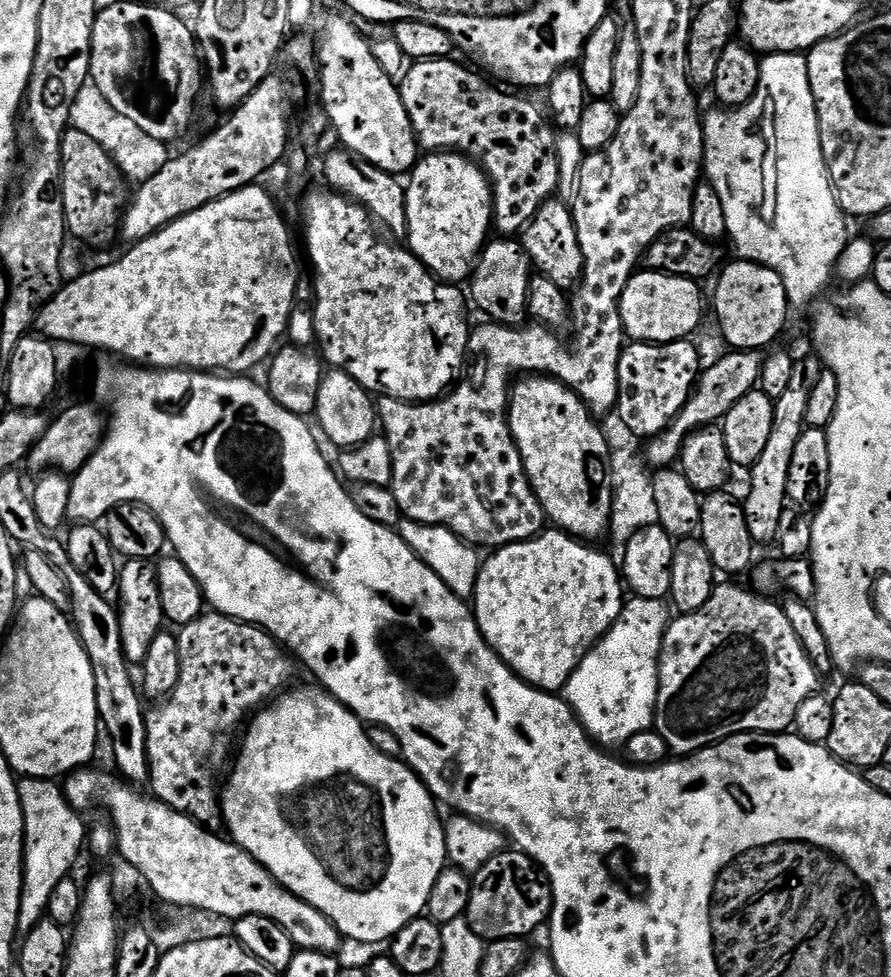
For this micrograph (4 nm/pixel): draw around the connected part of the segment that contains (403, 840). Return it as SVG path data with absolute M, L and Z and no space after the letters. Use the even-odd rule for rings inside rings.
M319 686L295 688L277 696L247 721L246 731L234 756L234 767L227 773L222 784L220 813L224 816L224 828L232 843L253 856L283 888L302 898L302 902L314 906L314 910L326 914L326 918L334 922L345 941L357 940L360 944L391 941L392 937L397 936L411 920L421 919L425 915L430 890L434 890L438 874L442 874L442 870L448 864L444 837L445 821L442 816L440 820L439 814L436 813L437 801L403 759L395 760L390 758L390 754L382 754L382 750L378 750L374 742L370 742L368 729L363 720L359 720L350 709L342 706L342 702L335 700L329 692L325 692Z

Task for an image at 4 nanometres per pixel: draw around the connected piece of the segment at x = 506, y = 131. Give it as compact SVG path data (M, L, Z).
M497 86L492 92L492 132L482 132L482 148L466 148L460 152L461 156L475 160L492 183L492 219L495 231L500 234L523 233L540 207L560 191L557 129L552 129L553 121L546 115L545 109L540 109L534 101L527 100L524 96L527 95Z

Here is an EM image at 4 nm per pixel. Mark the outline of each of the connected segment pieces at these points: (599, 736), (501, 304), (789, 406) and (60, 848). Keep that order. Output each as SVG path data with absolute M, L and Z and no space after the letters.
M641 596L629 599L614 626L582 658L562 689L572 713L605 749L619 749L634 734L653 727L660 685L660 651L670 623L668 612L670 608L664 600Z
M516 238L489 239L484 245L476 267L472 270L470 300L485 312L489 321L520 326L528 316L528 287L534 275L532 260L526 254L523 243Z
M819 355L804 356L792 365L790 382L782 393L782 398L774 402L774 426L770 430L770 438L762 449L762 458L752 465L752 485L748 488L748 497L742 503L746 514L746 526L750 526L750 534L757 545L772 544L778 534L778 522L786 511L788 498L788 479L790 478L790 458L794 458L794 446L798 446L798 438L802 438L806 427L806 405L810 402L810 390L818 382L822 371Z
M24 778L17 783L18 798L22 806L22 818L24 819L24 885L22 886L22 894L20 895L20 926L19 931L26 934L30 930L34 930L34 926L38 926L40 920L45 919L48 911L48 903L50 902L50 894L54 894L54 889L58 887L58 882L69 879L72 867L76 864L76 859L80 856L80 851L85 851L86 848L86 831L84 832L85 817L76 809L70 806L70 802L64 796L64 789L55 779L50 780L34 780L31 778Z

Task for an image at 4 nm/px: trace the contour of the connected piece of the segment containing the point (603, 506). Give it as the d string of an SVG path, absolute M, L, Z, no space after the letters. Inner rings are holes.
M525 375L511 385L508 425L545 517L577 540L596 542L599 536L607 537L612 514L612 450L603 427L578 393L561 380Z

